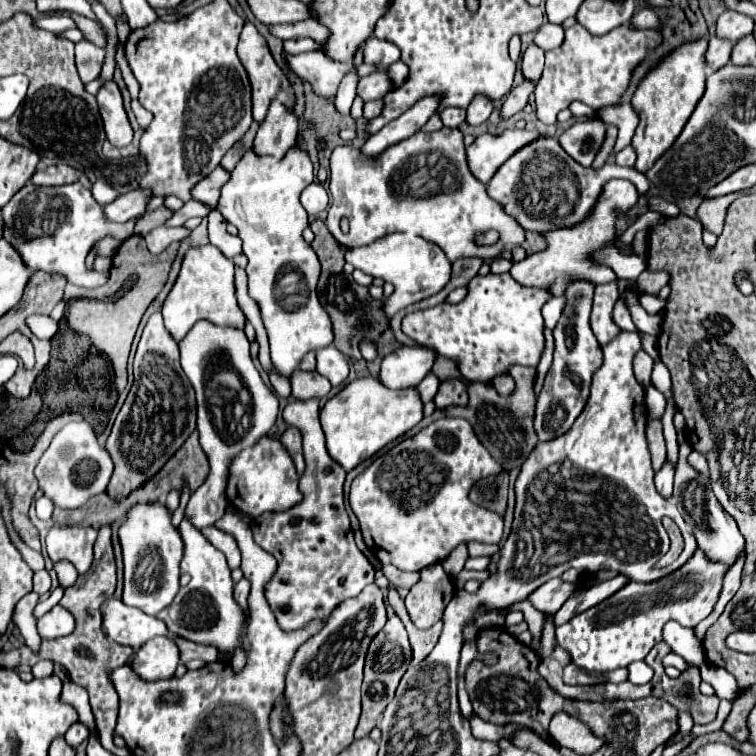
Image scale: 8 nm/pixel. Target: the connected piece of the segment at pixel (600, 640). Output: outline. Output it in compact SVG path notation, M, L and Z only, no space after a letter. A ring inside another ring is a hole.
M697 550L677 572L651 584L629 582L603 604L589 608L559 626L557 644L567 650L571 662L583 670L603 674L615 668L625 668L647 656L647 652L661 640L661 626L667 620L677 620L681 626L695 628L713 610L721 592L723 572L723 564L707 560L705 554Z

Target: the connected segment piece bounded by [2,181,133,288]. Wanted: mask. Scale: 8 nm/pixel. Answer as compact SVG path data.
M28 181L11 200L2 208L4 220L3 238L19 252L23 264L31 270L37 272L47 272L51 276L61 274L67 278L67 282L77 286L85 286L85 288L97 288L104 285L108 280L108 273L98 274L97 272L89 272L85 266L85 258L93 246L95 240L111 234L111 236L119 236L119 238L127 238L133 234L133 226L121 226L117 222L107 222L103 218L103 208L95 202L95 198L91 196L91 190L83 188L81 184L69 184L69 186L61 186L57 196L61 196L65 200L65 206L69 210L69 214L65 216L65 224L59 224L59 228L55 230L53 236L41 236L41 238L15 238L14 221L18 213L17 209L30 193L34 192L36 187Z

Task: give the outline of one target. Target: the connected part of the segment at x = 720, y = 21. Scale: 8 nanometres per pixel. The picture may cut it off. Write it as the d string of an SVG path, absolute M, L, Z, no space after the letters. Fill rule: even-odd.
M725 10L717 18L717 26L715 26L717 38L723 38L723 40L729 40L735 44L737 40L749 36L751 32L753 32L753 20L749 16Z

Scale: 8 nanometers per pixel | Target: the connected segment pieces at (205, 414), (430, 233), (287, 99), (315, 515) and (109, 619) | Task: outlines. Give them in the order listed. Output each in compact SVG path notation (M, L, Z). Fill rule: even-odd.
M197 320L197 324L179 342L179 350L181 366L197 394L199 440L211 464L207 480L191 494L185 514L193 524L197 524L197 528L205 528L215 524L229 506L225 490L231 462L241 450L255 446L263 436L267 436L277 420L279 402L263 384L259 370L249 356L249 340L243 328Z
M443 126L431 134L419 130L371 160L351 146L337 146L331 154L329 192L333 202L325 224L345 248L365 246L391 232L407 232L437 244L455 262L469 256L497 258L505 246L517 246L525 238L525 230L505 216L501 204L491 200L485 186L469 172L463 134L457 128ZM343 216L349 220L347 234L339 230ZM487 230L497 230L499 242L489 246L477 244L475 236Z
M247 22L243 32L241 32L241 38L239 38L239 46L237 46L237 54L239 54L239 60L241 64L245 66L247 70L247 76L249 76L249 82L251 82L251 100L253 100L253 118L257 122L263 122L265 118L265 112L267 112L267 106L273 98L285 102L289 108L293 108L293 88L291 84L287 82L287 78L283 76L281 68L275 64L269 48L267 48L267 42L265 38L257 32L257 28Z
M319 398L291 400L283 418L303 436L305 472L299 480L303 500L283 512L263 512L251 522L255 542L277 558L277 572L265 586L265 596L283 630L297 630L313 618L327 620L329 612L373 584L375 568L355 546L343 502L345 470L327 454L319 424Z
M109 598L103 610L103 630L107 638L117 644L139 648L155 636L169 636L171 632L163 620L149 616L139 608L131 608L117 598Z

